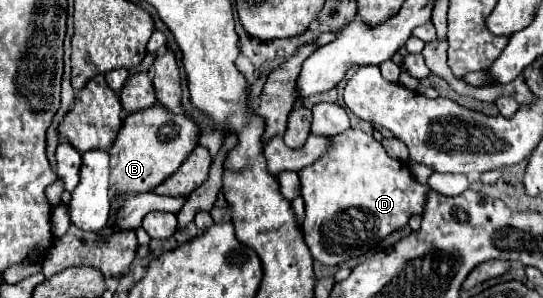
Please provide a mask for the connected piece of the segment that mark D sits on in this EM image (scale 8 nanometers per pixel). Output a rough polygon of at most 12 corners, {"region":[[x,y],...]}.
{"region":[[364,131],[300,171],[312,257],[370,253],[428,185]]}

